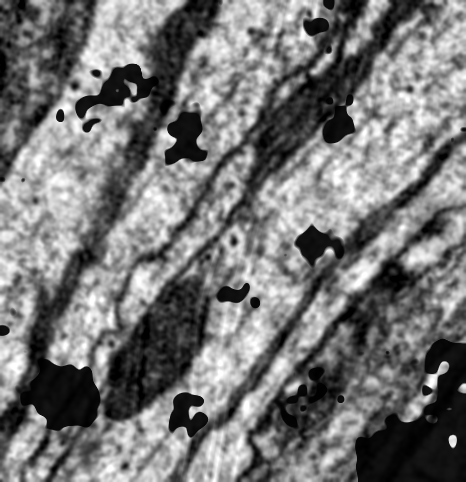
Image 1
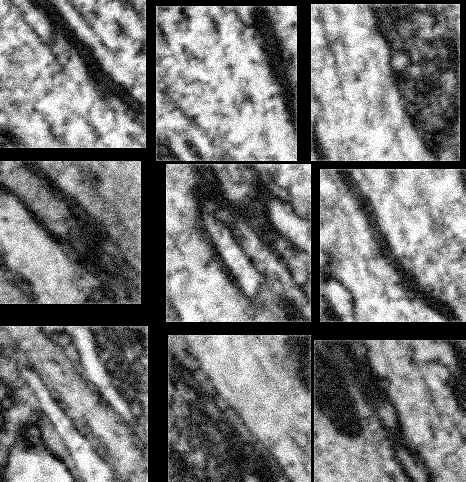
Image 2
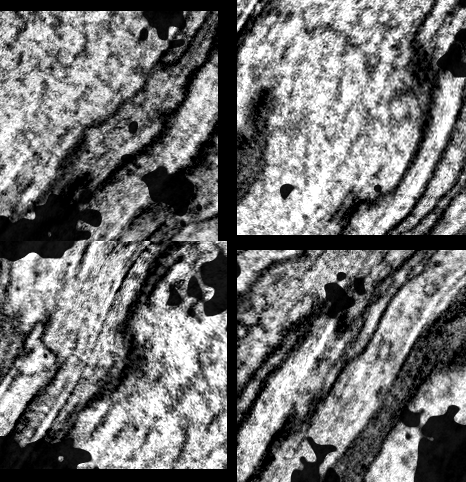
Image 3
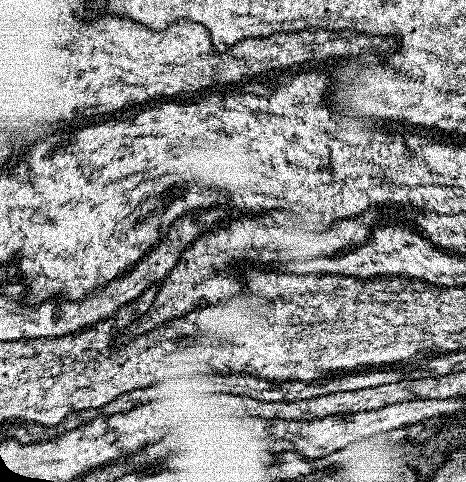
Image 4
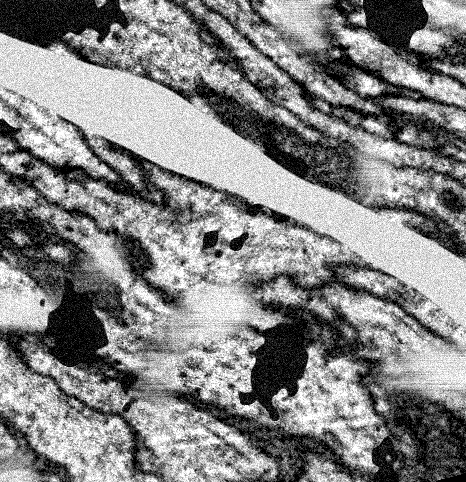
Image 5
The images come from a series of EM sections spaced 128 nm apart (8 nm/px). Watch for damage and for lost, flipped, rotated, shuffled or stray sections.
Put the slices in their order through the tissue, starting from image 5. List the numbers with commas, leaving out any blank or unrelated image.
5, 4, 3, 2, 1

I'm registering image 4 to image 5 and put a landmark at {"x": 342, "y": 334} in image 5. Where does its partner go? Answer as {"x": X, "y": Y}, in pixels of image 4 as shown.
{"x": 91, "y": 269}

